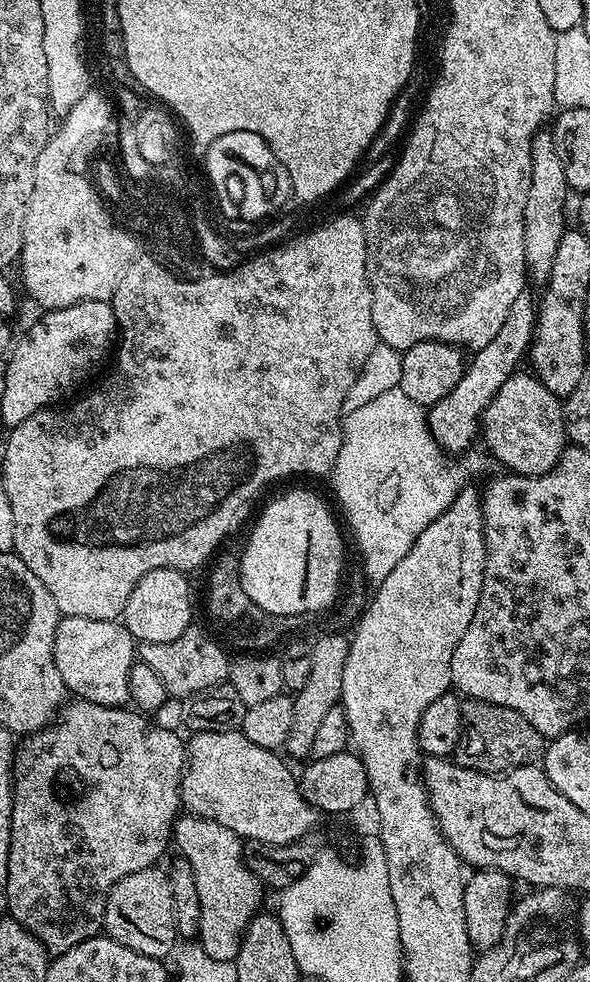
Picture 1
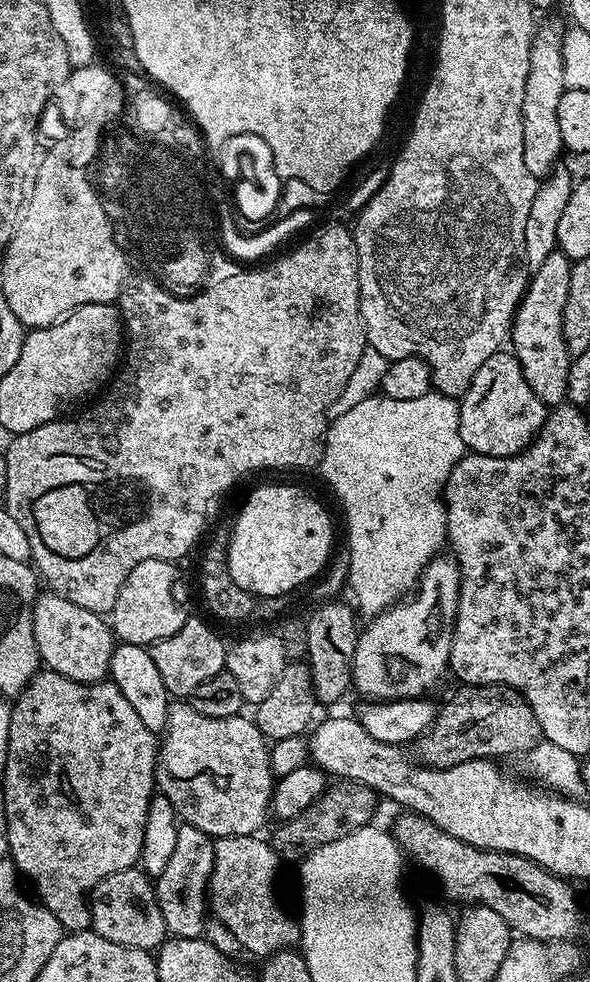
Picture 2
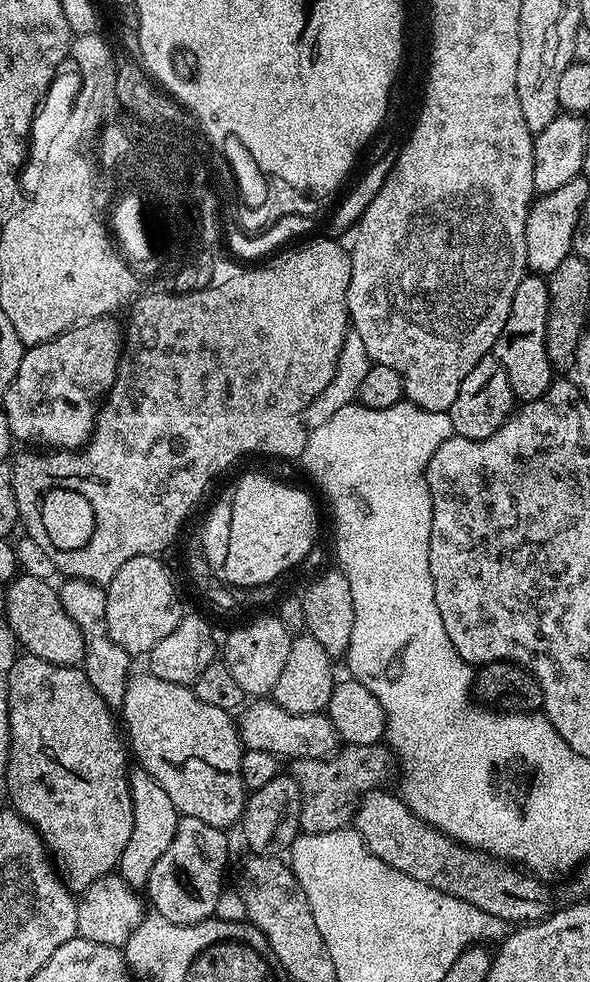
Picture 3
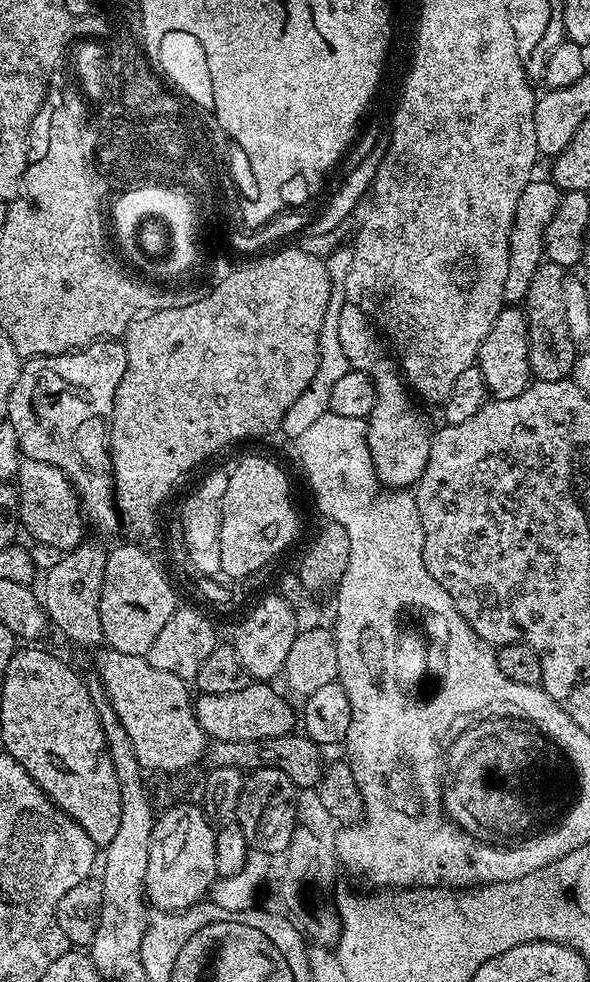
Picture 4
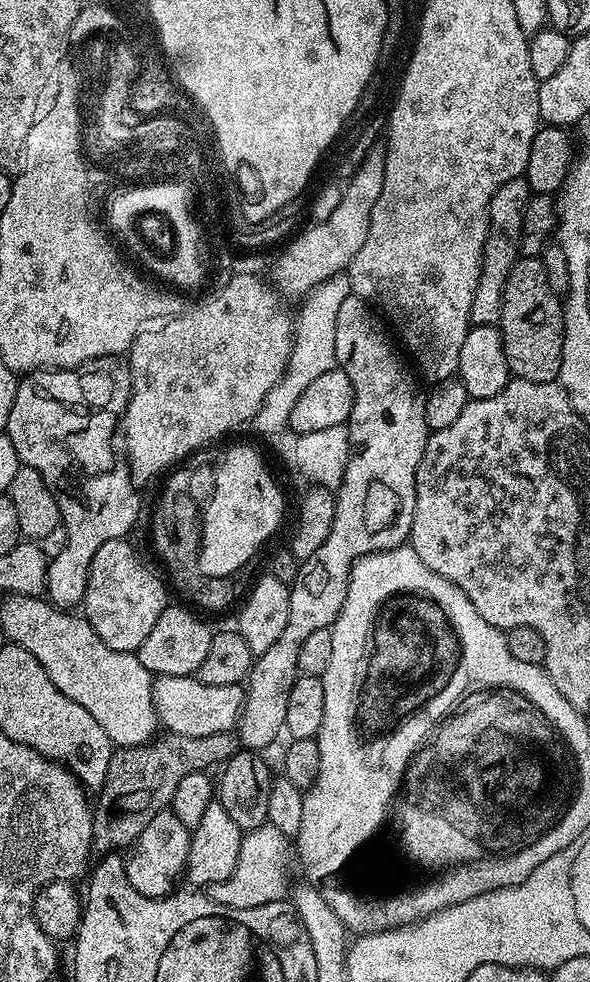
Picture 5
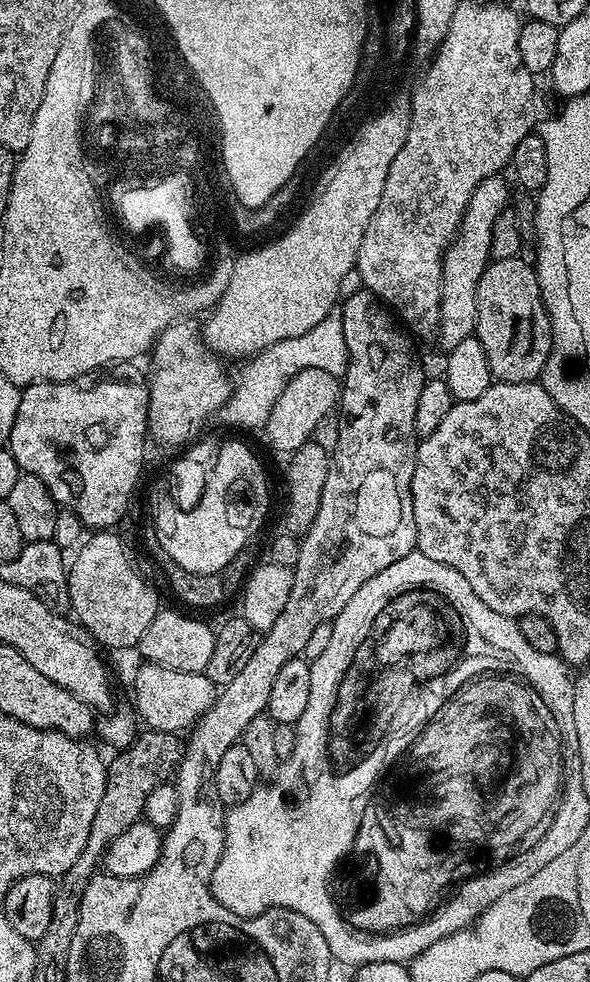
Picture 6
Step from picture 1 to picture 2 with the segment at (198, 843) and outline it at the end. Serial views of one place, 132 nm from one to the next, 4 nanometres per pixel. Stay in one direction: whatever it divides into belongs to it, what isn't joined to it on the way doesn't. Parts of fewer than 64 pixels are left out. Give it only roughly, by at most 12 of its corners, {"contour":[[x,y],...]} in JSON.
{"contour":[[222,836],[213,917],[259,958],[299,945],[267,839]]}

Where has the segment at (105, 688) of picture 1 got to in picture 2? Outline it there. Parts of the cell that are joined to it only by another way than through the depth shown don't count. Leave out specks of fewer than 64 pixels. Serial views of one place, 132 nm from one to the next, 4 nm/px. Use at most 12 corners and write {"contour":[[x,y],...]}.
{"contour":[[37,595],[43,667],[74,682],[108,676],[114,633],[101,613]]}

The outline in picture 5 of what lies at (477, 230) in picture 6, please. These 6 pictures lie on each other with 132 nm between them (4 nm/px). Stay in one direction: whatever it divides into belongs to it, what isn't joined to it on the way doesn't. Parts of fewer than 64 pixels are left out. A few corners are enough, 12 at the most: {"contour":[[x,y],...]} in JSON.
{"contour":[[511,180],[488,207],[472,324],[500,322],[506,278],[518,248],[503,232],[519,226],[527,180]]}

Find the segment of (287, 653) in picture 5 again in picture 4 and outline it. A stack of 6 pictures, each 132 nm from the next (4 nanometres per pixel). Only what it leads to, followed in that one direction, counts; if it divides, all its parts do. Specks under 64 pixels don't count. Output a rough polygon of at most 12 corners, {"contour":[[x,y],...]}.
{"contour":[[341,304],[349,369],[376,387],[366,417],[372,469],[411,489],[433,429],[371,316]]}

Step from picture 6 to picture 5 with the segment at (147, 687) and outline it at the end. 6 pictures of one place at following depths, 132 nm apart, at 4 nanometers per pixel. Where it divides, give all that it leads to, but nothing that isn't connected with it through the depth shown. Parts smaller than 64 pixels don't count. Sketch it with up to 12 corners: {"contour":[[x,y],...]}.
{"contour":[[157,676],[156,717],[173,736],[232,732],[241,685]]}

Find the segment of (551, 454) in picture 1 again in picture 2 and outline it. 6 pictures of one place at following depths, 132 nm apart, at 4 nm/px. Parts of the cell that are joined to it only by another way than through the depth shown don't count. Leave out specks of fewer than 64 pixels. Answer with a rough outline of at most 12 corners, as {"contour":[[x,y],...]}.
{"contour":[[511,351],[459,397],[465,449],[513,456],[549,409]]}

